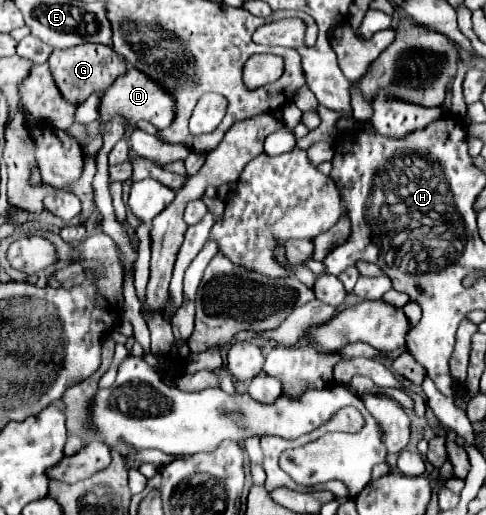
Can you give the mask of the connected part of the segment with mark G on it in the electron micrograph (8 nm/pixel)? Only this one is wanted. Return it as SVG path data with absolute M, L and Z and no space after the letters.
M81 44L65 50L53 50L49 56L49 66L63 98L75 104L85 102L93 92L105 92L115 82L115 78L125 74L123 58L115 54L111 46L103 44Z

